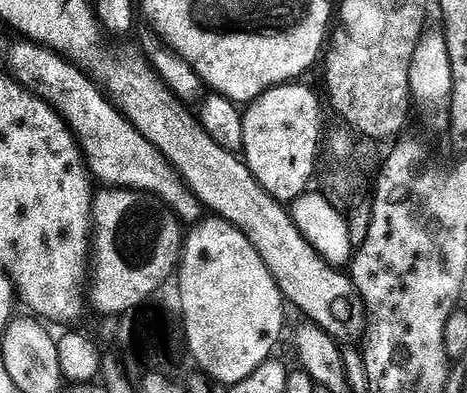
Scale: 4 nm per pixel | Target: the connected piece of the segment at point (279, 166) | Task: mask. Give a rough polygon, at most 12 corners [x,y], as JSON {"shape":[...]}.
{"shape":[[268,88],[243,112],[244,163],[292,202],[323,152],[321,100]]}

